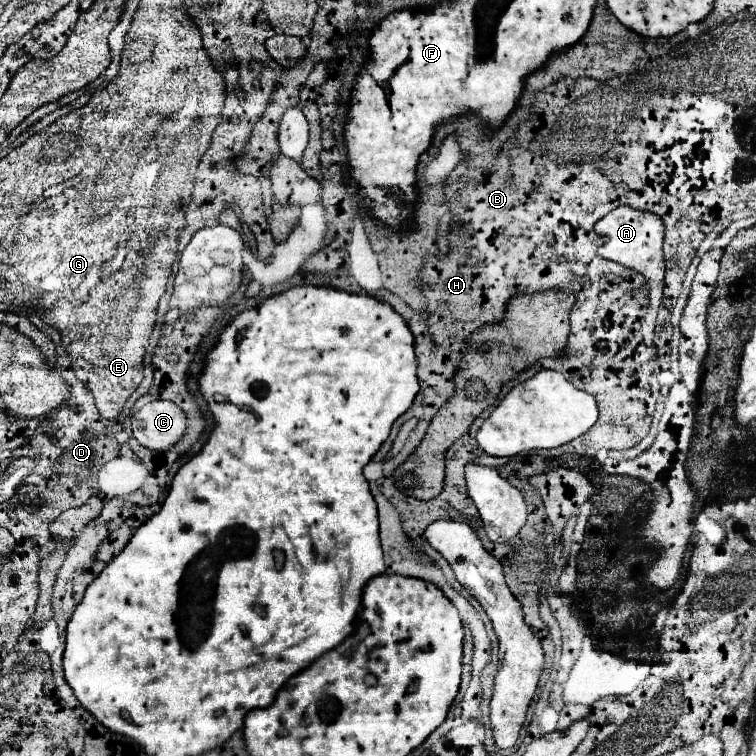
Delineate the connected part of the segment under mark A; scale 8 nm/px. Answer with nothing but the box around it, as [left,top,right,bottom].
[594,207,664,309]

